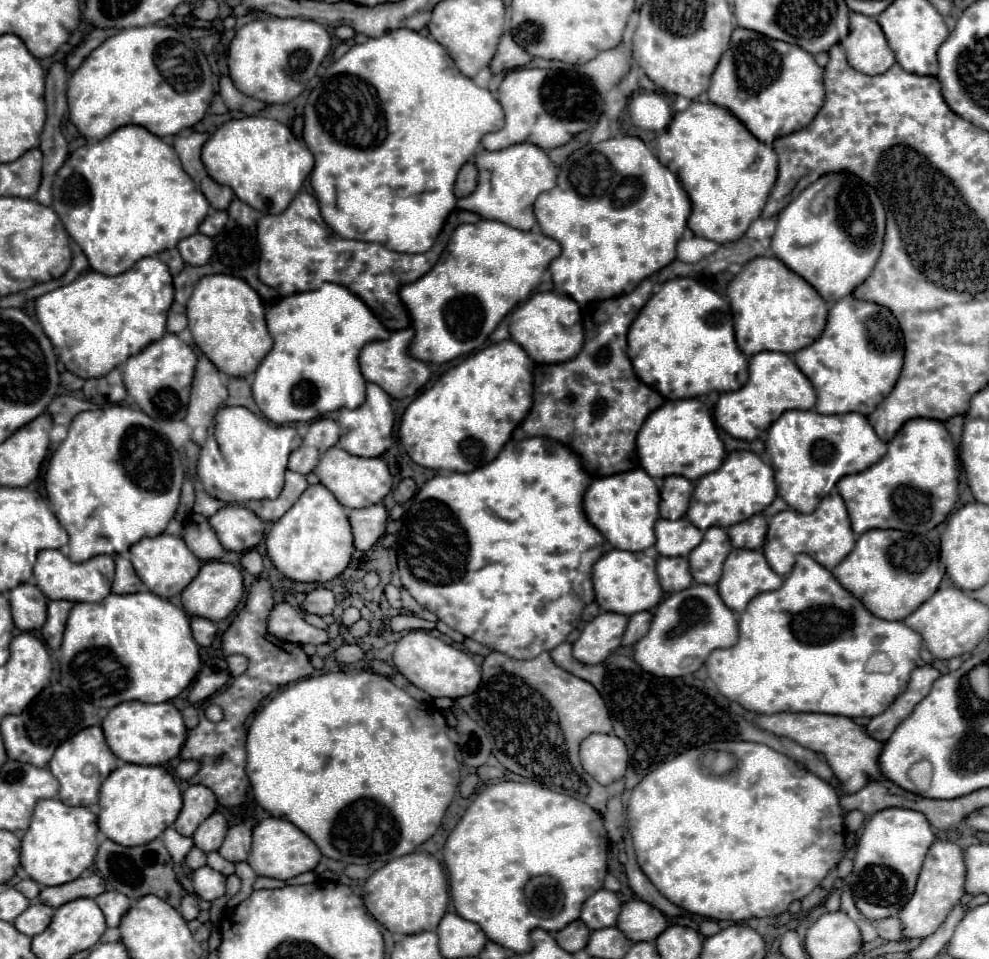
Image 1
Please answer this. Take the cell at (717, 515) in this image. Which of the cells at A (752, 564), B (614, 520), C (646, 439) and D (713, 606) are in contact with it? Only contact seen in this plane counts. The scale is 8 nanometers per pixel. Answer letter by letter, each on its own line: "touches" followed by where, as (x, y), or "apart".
A: apart
B: apart
C: touches (714, 471)
D: apart

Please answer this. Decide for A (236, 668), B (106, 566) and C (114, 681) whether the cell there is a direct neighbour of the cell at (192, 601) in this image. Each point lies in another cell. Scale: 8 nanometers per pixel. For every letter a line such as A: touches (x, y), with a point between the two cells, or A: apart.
A: apart
B: apart
C: touches (183, 609)

